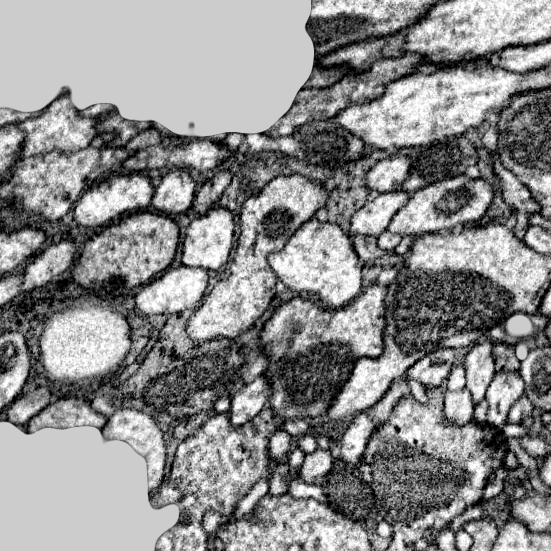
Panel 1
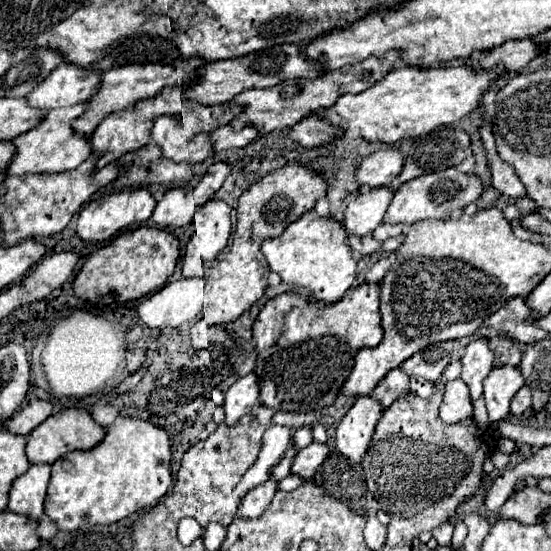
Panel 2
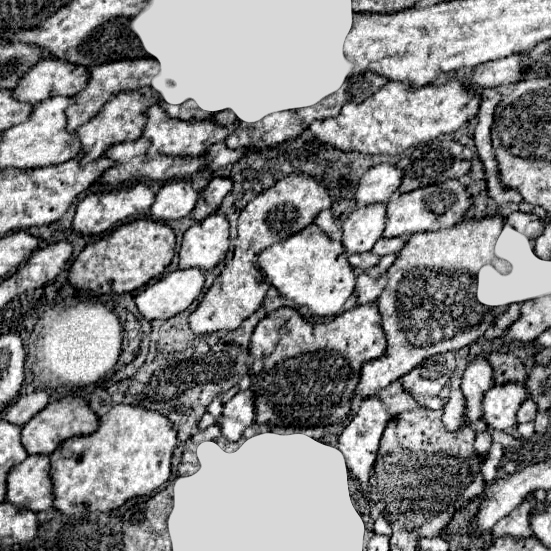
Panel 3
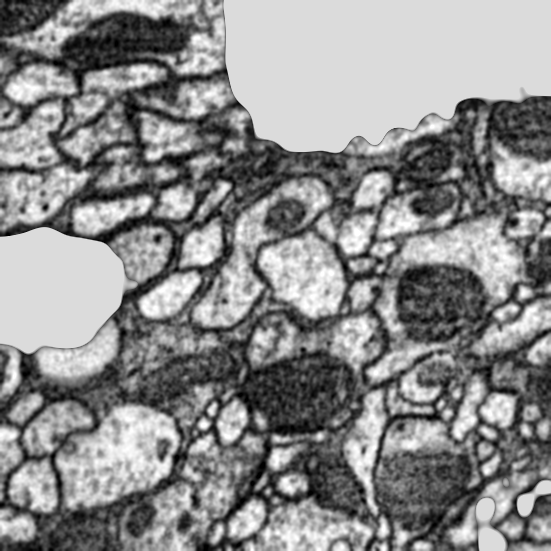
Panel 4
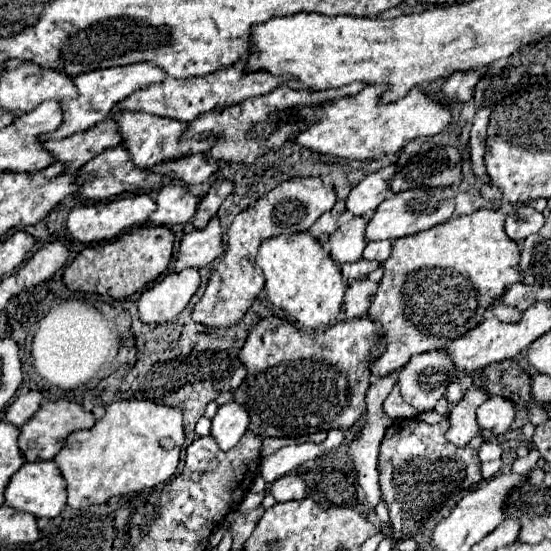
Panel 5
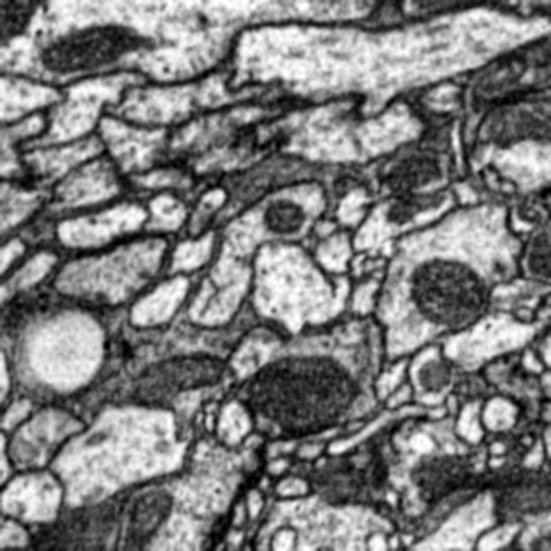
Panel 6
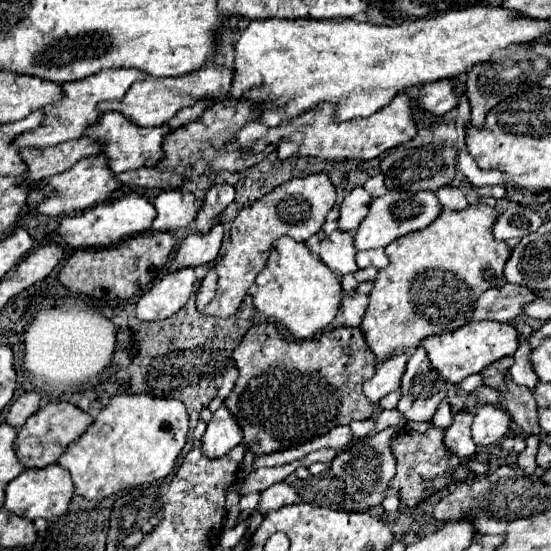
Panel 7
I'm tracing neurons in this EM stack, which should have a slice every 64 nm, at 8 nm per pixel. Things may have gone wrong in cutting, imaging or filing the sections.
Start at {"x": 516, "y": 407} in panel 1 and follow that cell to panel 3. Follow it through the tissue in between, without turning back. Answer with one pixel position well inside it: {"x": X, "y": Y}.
{"x": 528, "y": 411}

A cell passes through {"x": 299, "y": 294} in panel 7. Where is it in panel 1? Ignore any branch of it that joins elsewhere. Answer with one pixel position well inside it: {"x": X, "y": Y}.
{"x": 319, "y": 260}

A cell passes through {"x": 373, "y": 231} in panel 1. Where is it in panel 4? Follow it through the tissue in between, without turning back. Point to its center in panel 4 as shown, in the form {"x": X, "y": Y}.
{"x": 356, "y": 231}

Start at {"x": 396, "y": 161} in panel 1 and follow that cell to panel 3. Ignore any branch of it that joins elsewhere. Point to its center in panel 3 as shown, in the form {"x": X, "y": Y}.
{"x": 378, "y": 185}

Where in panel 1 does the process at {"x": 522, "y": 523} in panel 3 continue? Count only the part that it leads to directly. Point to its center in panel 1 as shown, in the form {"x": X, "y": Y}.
{"x": 542, "y": 513}

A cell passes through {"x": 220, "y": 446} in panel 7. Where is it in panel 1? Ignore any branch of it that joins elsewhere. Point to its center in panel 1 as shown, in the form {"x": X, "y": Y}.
{"x": 254, "y": 397}

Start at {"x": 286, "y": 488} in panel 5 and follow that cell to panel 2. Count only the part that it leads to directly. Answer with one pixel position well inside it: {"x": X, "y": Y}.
{"x": 308, "y": 460}

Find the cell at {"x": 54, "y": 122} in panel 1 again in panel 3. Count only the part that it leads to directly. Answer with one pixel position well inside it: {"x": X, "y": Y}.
{"x": 42, "y": 141}

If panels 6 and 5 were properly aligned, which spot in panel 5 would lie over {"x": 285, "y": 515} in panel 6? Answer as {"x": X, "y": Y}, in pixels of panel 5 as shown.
{"x": 277, "y": 521}

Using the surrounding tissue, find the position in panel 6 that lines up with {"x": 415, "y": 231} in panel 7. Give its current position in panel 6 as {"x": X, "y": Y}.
{"x": 423, "y": 225}

